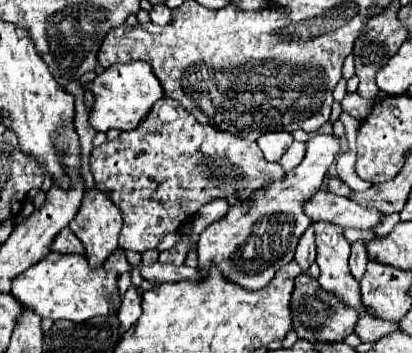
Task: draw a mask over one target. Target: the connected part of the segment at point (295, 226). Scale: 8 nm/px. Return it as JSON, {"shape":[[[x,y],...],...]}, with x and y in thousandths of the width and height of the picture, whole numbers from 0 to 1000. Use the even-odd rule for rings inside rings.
{"shape":[[[760,382],[745,399],[731,467],[701,484],[687,513],[633,535],[585,581],[556,586],[541,620],[512,632],[483,666],[483,762],[507,768],[522,756],[551,796],[590,819],[638,819],[711,734],[726,671],[755,637],[755,620],[735,603],[735,575],[779,530],[789,490],[823,439],[823,399],[818,382]]]}

